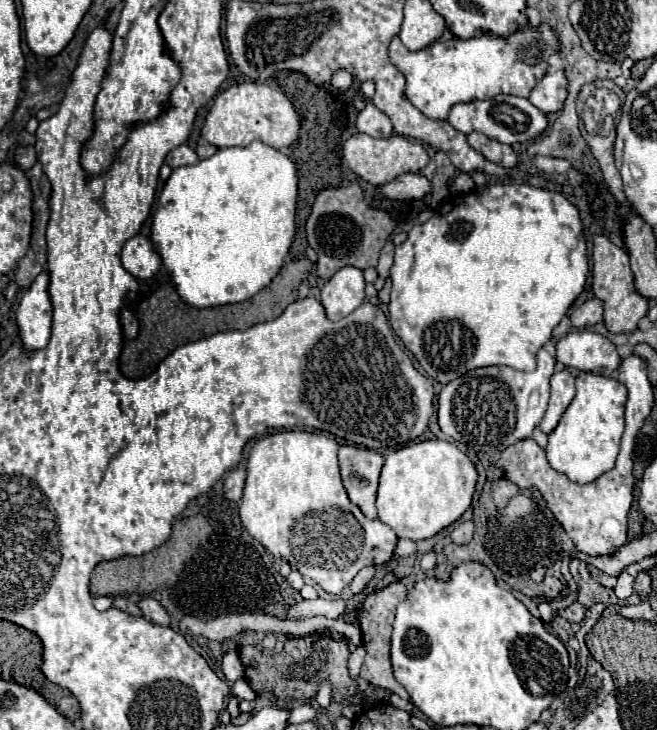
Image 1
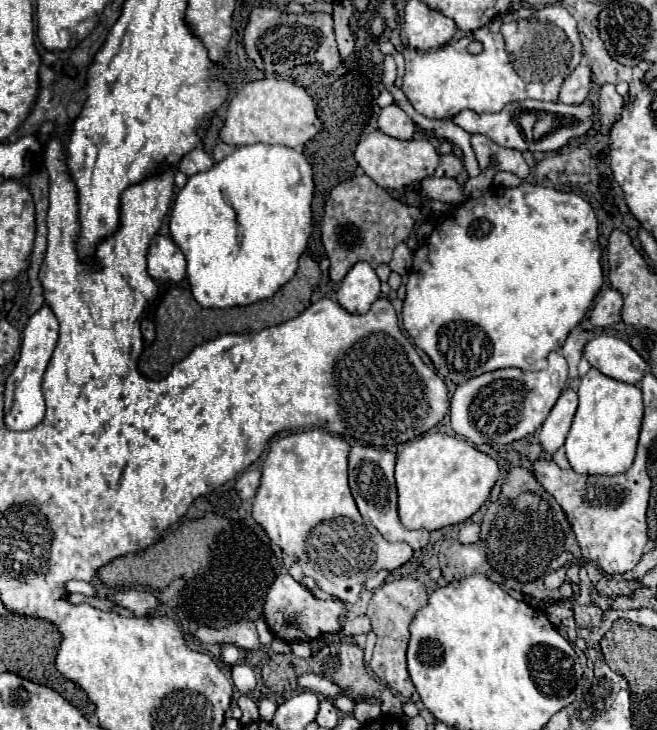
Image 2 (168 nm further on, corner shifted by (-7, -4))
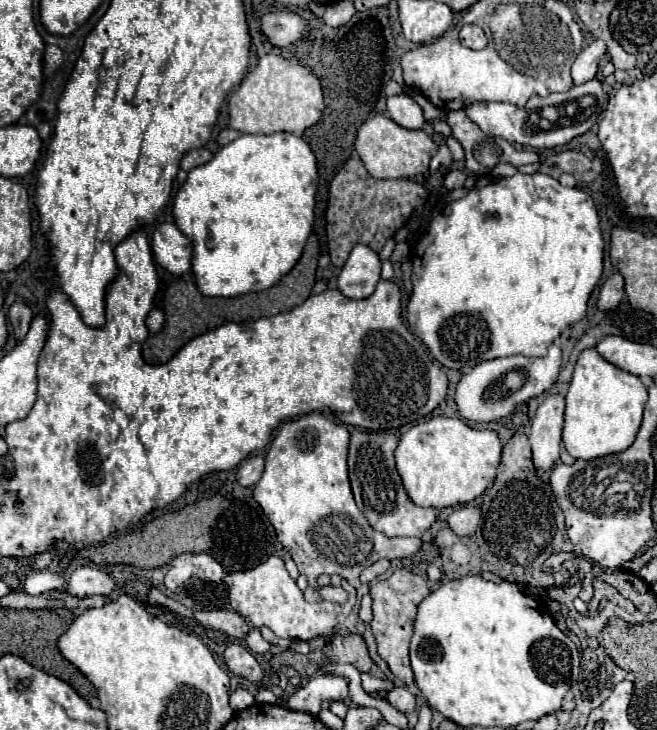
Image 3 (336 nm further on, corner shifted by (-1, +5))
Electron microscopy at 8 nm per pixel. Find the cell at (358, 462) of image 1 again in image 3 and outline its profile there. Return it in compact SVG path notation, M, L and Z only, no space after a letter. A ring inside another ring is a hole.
M352 431L350 453L348 453L348 471L350 471L352 493L354 493L356 505L366 515L372 529L376 529L388 537L422 537L422 533L430 529L430 523L434 523L434 519L438 517L440 511L418 507L406 495L406 489L402 485L402 479L400 479L396 463L394 463L396 441L398 439L394 435Z

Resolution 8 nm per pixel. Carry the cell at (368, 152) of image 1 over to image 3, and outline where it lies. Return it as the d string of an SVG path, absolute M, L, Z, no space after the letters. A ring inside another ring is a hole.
M378 113L358 129L354 149L360 155L368 173L376 179L398 179L398 177L416 177L428 171L432 155L438 151L436 143L424 131L404 129L394 123L388 115Z

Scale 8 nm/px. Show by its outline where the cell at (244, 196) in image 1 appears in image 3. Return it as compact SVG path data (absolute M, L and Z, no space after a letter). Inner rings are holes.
M272 133L272 135L240 135L236 141L228 143L226 147L222 147L212 161L192 169L188 173L186 183L180 187L180 191L176 193L174 199L174 219L178 229L188 235L192 239L194 245L194 253L192 253L192 271L196 275L196 285L198 289L208 295L208 297L236 297L236 295L244 295L248 291L264 291L268 287L272 287L280 277L284 277L300 259L304 245L312 233L312 223L314 223L314 205L316 205L316 185L314 181L318 181L318 165L316 165L316 157L312 153L312 149L308 147L308 143L294 135L294 133Z

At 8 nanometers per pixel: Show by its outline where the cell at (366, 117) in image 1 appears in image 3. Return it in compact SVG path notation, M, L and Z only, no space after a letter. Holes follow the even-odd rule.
M408 95L388 97L386 109L388 109L390 119L396 121L398 125L406 127L406 129L422 129L422 125L426 123L424 113L420 111L420 105L412 97L408 97ZM420 119L422 119L422 123L420 123Z

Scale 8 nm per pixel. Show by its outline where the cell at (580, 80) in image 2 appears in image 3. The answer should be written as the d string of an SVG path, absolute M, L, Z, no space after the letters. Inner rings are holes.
M594 39L588 47L582 49L582 53L576 57L576 61L572 65L574 85L582 85L596 77L598 63L604 53L606 53L606 43L602 43L602 39Z

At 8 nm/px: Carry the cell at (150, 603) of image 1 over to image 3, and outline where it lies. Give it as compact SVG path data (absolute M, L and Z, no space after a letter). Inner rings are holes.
M78 567L72 571L66 593L76 595L76 597L86 597L86 595L110 595L114 591L114 581L110 579L108 573L96 567Z

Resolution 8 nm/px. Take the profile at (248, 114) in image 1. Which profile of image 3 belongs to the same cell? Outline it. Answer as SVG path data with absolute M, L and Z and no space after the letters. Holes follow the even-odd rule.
M268 53L244 77L236 93L230 95L230 127L240 133L278 133L288 131L302 135L304 129L320 121L324 111L324 95L320 79L300 65L298 59L284 59L282 55Z

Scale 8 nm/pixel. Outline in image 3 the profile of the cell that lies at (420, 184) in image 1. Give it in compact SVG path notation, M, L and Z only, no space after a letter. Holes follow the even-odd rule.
M450 171L444 179L444 187L450 191L450 189L456 189L456 187L462 187L466 181L466 173L464 171Z

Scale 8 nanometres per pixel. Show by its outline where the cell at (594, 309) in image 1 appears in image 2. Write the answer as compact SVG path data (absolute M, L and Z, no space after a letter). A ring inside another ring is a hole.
M606 290L596 300L596 304L590 312L590 322L596 328L612 326L620 320L620 310L622 310L622 296L616 290Z

